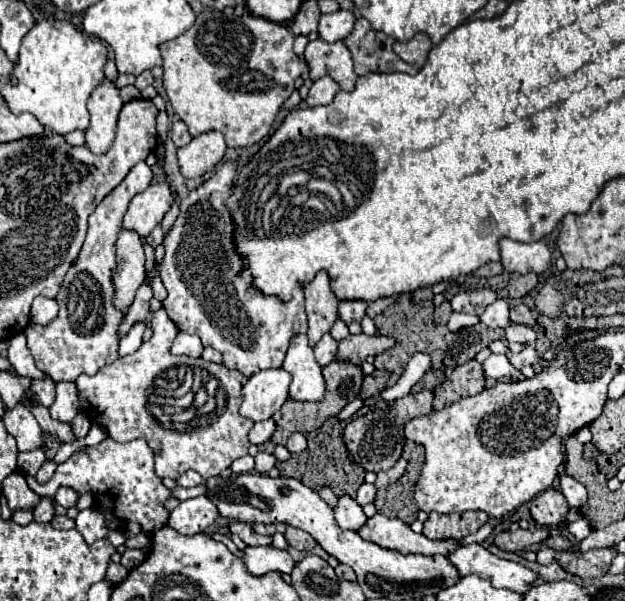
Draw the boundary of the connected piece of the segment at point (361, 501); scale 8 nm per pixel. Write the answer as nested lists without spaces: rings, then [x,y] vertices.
[[[362,483],[358,489],[358,495],[356,495],[356,501],[358,501],[358,505],[364,507],[374,501],[374,495],[376,495],[376,487],[370,483]]]

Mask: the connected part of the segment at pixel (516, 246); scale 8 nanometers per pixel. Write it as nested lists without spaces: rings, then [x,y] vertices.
[[[502,239],[500,241],[500,249],[502,249],[502,263],[506,267],[508,273],[544,273],[550,265],[550,249],[542,243],[518,243],[512,239]]]

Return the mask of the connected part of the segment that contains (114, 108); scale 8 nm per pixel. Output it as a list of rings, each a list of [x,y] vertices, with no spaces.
[[[108,79],[92,93],[88,101],[90,111],[90,127],[86,129],[86,147],[100,155],[106,153],[116,135],[116,121],[122,109],[122,99],[118,87],[112,85]]]

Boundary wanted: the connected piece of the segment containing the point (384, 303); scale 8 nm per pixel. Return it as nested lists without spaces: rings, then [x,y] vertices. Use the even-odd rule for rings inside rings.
[[[386,297],[386,299],[378,299],[378,301],[374,301],[374,303],[370,303],[368,305],[368,309],[366,309],[366,315],[368,317],[376,317],[376,315],[380,315],[388,305],[392,305],[396,301],[396,297]]]

